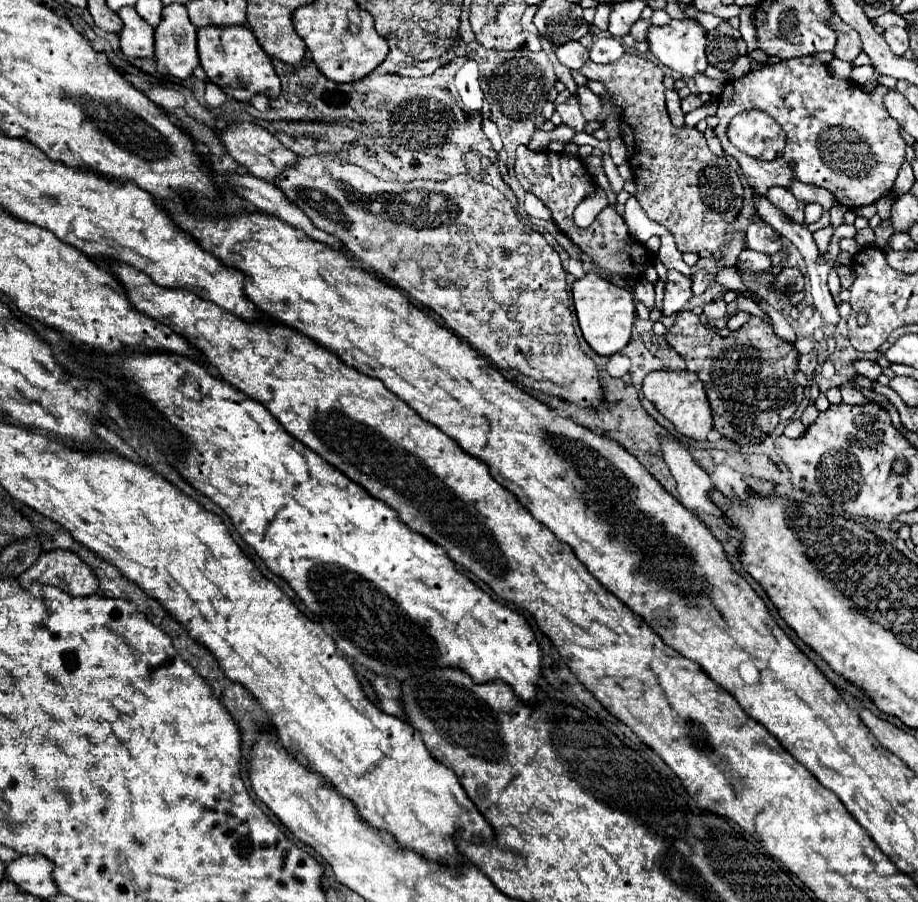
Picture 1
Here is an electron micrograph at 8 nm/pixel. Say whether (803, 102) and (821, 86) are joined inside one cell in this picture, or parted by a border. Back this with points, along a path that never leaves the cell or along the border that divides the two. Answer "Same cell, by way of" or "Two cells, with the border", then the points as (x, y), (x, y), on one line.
Same cell, by way of (814, 103)

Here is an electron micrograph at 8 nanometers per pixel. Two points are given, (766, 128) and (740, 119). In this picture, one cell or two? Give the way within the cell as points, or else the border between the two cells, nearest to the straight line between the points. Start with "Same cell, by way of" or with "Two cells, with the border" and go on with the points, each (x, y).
Same cell, by way of (753, 127)

